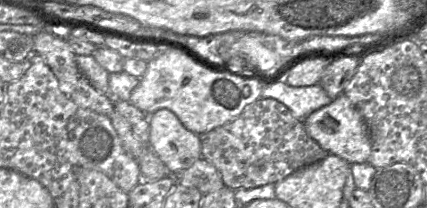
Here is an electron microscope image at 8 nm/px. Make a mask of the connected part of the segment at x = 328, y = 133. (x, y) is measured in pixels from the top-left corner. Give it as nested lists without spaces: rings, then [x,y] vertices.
[[[340,94],[333,101],[312,112],[305,120],[307,133],[329,154],[337,155],[350,164],[366,163],[371,154],[371,139],[368,126],[350,99]]]

